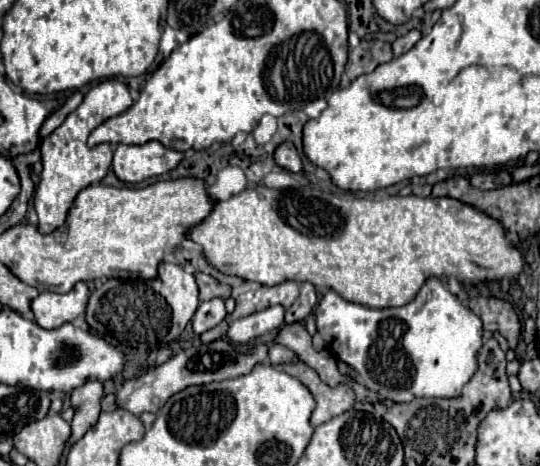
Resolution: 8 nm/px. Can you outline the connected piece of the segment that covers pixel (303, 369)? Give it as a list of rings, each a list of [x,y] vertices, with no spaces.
[[[296,362],[296,364],[284,364],[282,366],[284,372],[288,372],[290,376],[298,378],[314,396],[316,400],[316,410],[312,412],[312,426],[320,426],[328,420],[332,420],[334,416],[340,416],[342,412],[350,410],[352,404],[354,404],[354,392],[350,390],[348,384],[338,384],[336,388],[330,388],[328,384],[324,384],[318,374],[308,368],[306,364],[302,362]]]

